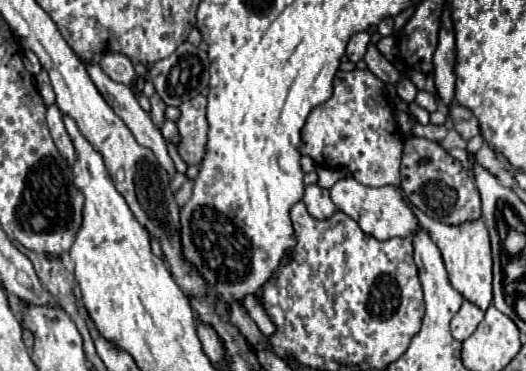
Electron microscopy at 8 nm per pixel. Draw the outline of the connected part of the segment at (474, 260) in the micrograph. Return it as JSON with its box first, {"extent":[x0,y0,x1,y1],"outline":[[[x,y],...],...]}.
{"extent":[411,205,493,311],"outline":[[[411,205],[411,209],[413,209],[417,221],[429,231],[431,239],[439,247],[451,287],[455,291],[459,291],[463,295],[463,299],[467,299],[469,303],[473,303],[481,311],[485,311],[493,303],[493,283],[491,283],[493,281],[493,271],[491,271],[493,257],[491,257],[489,233],[487,233],[487,227],[485,227],[483,219],[471,221],[471,223],[463,223],[459,227],[451,227],[451,225],[433,221],[431,217],[427,217],[423,211],[419,211],[413,205]]]}

